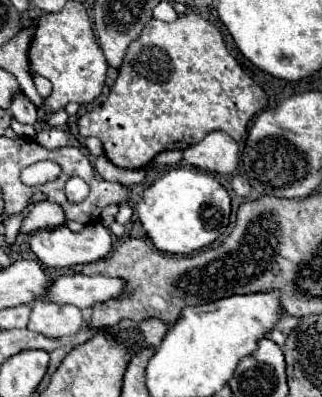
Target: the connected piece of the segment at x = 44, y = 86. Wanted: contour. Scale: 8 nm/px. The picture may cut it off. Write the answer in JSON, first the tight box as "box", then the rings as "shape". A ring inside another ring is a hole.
{"box":[29,70,51,98],"shape":[[[29,70],[29,74],[31,74],[31,78],[33,78],[33,84],[35,84],[35,88],[37,88],[37,92],[43,96],[43,98],[47,98],[49,94],[51,94],[51,82],[47,80],[47,78],[43,78],[43,76],[37,76],[37,74],[33,74],[31,70]]]}

